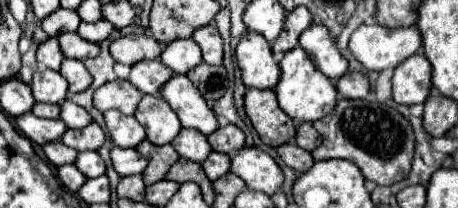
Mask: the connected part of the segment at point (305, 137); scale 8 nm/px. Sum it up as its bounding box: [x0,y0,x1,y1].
[295,123,321,151]

